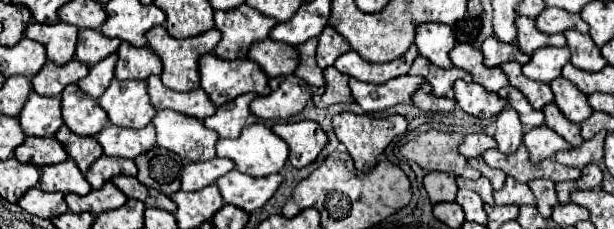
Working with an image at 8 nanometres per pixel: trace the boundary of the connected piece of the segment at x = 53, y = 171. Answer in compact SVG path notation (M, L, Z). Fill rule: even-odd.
M71 159L57 165L47 165L41 173L39 187L43 191L61 191L61 193L77 193L77 195L87 195L91 191L85 175Z

